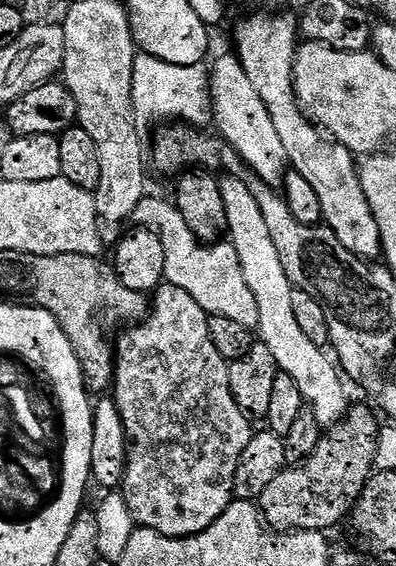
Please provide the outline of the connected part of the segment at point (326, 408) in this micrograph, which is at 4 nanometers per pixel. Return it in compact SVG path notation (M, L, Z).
M238 176L223 177L222 195L224 209L228 212L228 241L236 248L236 256L240 256L244 278L248 280L248 288L252 288L252 294L256 296L256 306L260 308L260 320L256 327L257 337L261 345L266 346L268 352L272 352L272 356L276 356L279 371L296 380L303 403L308 404L309 410L316 416L319 424L323 428L337 426L346 417L348 409L347 383L335 359L323 347L312 344L312 340L304 336L304 331L292 313L294 286L288 280L288 272L284 272L284 264L280 264L280 252L276 252L272 236L268 236L268 224L264 221L264 212L260 212L260 206L256 204L256 198L252 196L249 185L245 181L242 183L242 180Z

